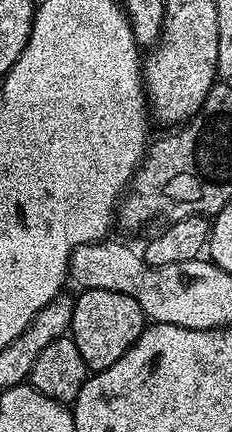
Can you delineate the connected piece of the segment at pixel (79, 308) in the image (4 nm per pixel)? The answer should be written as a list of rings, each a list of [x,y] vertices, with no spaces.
[[[84,289],[73,302],[73,317],[69,323],[69,332],[75,346],[79,346],[79,354],[83,354],[83,362],[90,373],[107,370],[107,366],[119,362],[127,350],[143,334],[147,327],[144,310],[135,302],[135,298],[127,298],[127,294],[115,294],[115,290]]]

